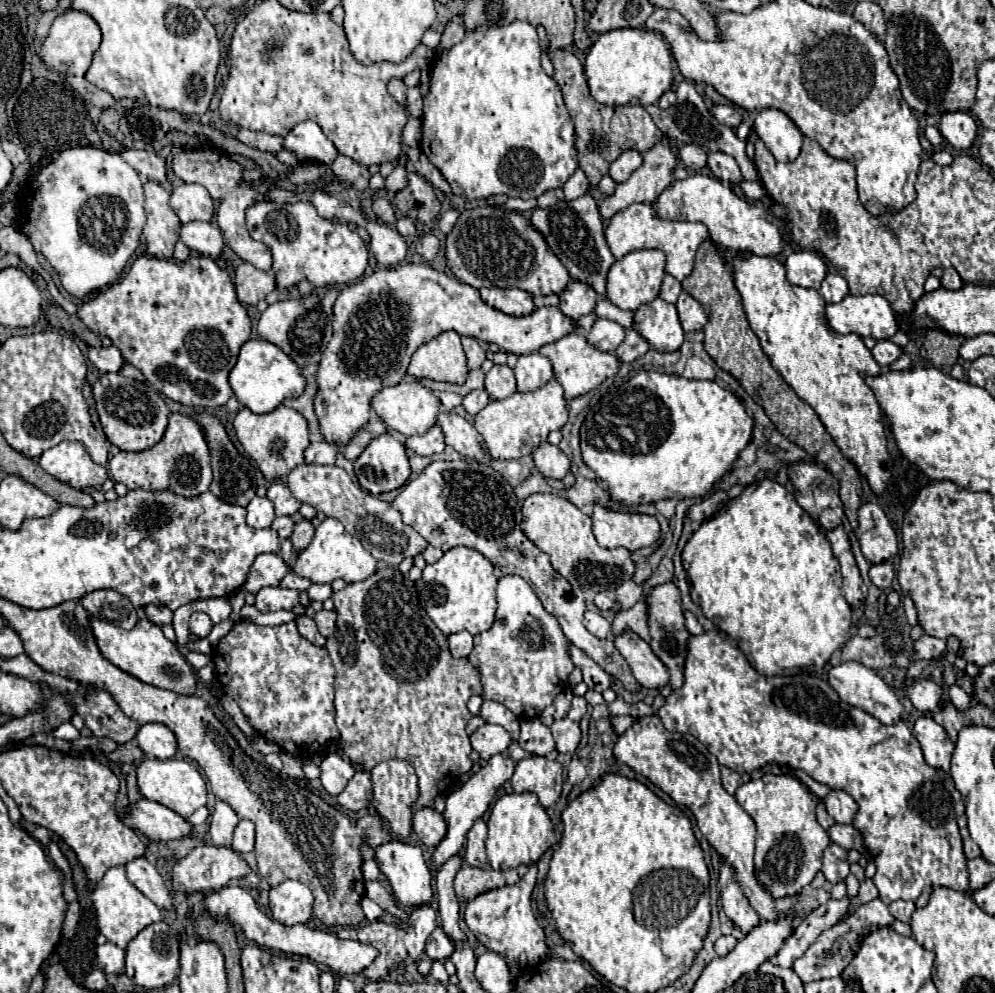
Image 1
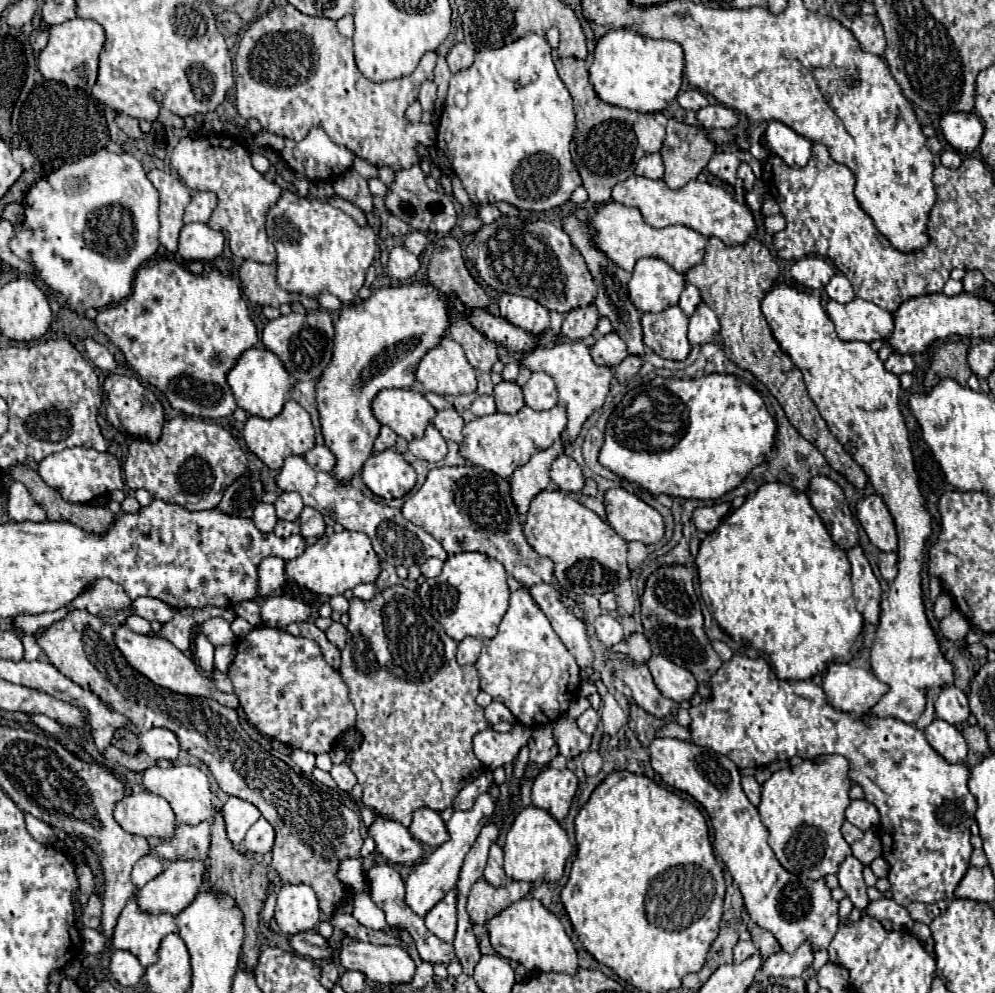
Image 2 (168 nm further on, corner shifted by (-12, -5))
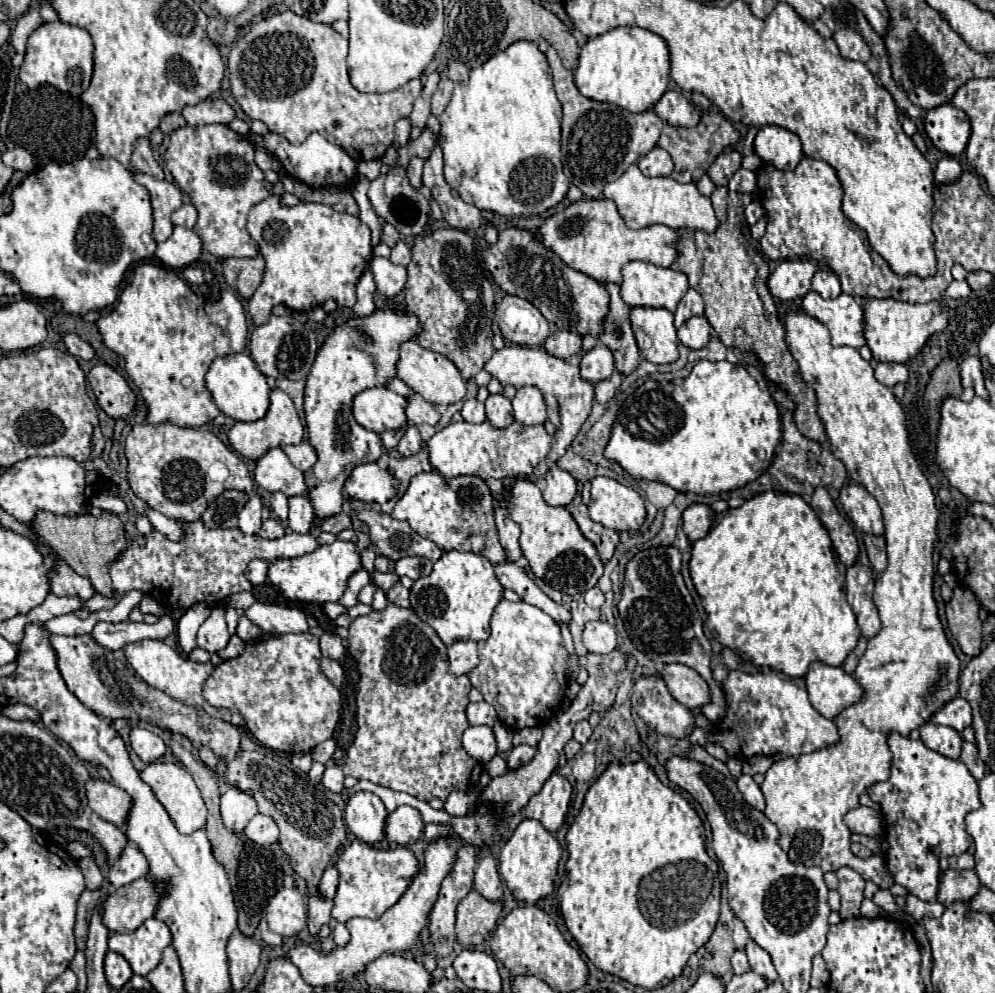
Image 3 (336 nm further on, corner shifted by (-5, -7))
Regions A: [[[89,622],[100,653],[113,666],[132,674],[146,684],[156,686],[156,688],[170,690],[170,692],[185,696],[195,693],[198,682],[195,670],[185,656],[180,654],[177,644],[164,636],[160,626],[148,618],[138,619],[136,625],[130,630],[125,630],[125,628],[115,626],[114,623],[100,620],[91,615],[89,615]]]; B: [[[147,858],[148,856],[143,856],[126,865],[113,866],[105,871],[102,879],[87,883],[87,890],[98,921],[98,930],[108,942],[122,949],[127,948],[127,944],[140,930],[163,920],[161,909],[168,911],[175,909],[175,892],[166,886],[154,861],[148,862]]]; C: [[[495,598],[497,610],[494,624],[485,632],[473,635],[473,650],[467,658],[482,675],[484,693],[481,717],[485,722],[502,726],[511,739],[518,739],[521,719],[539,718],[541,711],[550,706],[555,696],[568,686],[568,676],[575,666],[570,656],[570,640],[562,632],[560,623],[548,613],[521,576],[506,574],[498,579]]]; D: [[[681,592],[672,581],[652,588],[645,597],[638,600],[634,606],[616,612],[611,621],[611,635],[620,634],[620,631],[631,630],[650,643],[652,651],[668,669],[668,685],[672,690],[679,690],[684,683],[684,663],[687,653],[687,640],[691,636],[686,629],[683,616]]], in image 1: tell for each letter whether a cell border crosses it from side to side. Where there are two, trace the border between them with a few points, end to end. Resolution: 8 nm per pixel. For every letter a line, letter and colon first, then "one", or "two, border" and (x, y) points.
A: one
B: two, border (125, 865), (127, 877), (160, 909)
C: two, border (483, 699), (488, 698), (499, 701), (520, 719)
D: two, border (645, 596), (647, 601), (649, 642)

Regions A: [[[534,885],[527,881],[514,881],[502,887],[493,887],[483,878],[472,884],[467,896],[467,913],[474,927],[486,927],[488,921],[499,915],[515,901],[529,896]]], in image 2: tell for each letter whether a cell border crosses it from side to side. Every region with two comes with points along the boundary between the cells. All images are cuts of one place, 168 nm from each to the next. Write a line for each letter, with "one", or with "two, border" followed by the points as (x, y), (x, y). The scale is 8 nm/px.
A: one

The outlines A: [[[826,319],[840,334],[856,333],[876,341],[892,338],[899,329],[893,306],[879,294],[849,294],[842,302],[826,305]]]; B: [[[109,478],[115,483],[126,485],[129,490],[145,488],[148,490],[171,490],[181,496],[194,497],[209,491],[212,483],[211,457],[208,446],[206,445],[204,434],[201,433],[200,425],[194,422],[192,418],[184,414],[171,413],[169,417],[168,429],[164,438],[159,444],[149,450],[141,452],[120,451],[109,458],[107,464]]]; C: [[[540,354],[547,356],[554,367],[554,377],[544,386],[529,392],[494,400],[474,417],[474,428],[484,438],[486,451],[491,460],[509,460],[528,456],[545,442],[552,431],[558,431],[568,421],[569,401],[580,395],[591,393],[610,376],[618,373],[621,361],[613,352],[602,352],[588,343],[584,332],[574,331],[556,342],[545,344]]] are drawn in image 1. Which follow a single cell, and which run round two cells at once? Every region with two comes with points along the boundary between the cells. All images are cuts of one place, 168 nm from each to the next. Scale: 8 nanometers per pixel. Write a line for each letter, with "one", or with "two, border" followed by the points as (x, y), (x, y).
A: one
B: one
C: two, border (554, 376), (562, 386), (563, 395), (568, 401)

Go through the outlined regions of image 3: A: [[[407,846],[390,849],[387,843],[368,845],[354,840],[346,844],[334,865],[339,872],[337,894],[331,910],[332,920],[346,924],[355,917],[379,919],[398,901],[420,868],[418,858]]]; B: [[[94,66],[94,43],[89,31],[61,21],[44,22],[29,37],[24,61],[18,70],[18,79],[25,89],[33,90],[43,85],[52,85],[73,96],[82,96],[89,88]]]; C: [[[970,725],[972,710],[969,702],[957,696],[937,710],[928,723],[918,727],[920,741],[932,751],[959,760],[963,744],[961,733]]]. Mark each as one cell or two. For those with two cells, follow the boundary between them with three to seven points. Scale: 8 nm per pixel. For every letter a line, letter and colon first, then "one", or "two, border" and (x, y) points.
A: one
B: one
C: two, border (930, 721), (936, 724), (952, 726), (960, 734)

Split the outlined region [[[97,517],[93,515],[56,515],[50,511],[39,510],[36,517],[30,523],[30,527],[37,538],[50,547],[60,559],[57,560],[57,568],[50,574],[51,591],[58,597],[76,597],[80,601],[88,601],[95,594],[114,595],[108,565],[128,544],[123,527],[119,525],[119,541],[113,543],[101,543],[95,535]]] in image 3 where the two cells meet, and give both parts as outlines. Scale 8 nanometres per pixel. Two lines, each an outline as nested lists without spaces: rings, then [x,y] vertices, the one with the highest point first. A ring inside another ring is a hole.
[[[45,510],[36,512],[36,517],[30,523],[30,527],[37,538],[50,547],[54,553],[57,553],[57,556],[67,563],[73,571],[88,577],[97,594],[110,596],[115,594],[115,590],[112,587],[108,565],[125,549],[128,544],[128,537],[125,537],[126,531],[123,531],[123,527],[119,525],[119,541],[101,543],[101,541],[97,541],[95,525],[97,525],[97,517],[93,517],[93,515],[65,516]]]
[[[62,559],[57,560],[57,568],[50,574],[51,591],[58,597],[76,597],[88,601],[97,594],[88,577],[77,574]]]

